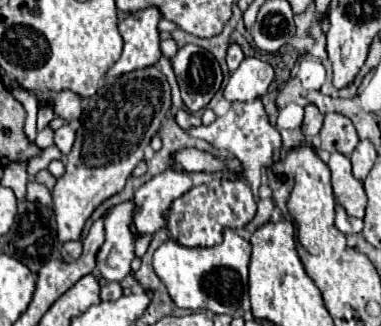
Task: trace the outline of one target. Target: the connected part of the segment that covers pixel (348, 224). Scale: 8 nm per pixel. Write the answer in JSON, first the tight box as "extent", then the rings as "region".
{"extent":[335,204,363,234],"region":[[[337,204],[337,218],[335,218],[335,226],[343,232],[343,234],[359,234],[363,230],[363,220],[359,218],[351,218],[347,216],[347,212]]]}

